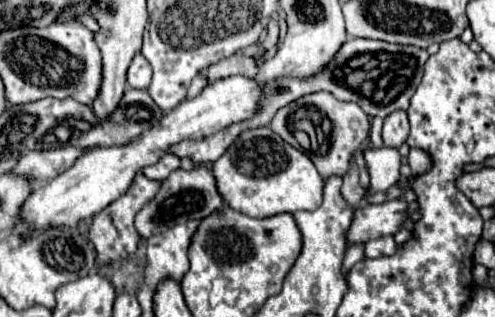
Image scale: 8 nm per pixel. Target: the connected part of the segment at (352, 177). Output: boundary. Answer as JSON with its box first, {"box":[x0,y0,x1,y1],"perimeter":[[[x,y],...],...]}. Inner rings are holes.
{"box":[342,159,366,209],"perimeter":[[[352,159],[350,171],[348,171],[342,179],[344,179],[344,185],[342,185],[342,197],[346,199],[346,203],[348,203],[352,209],[360,207],[366,191],[364,191],[364,189],[360,187],[360,183],[358,183],[358,167],[356,167],[354,159]]]}

